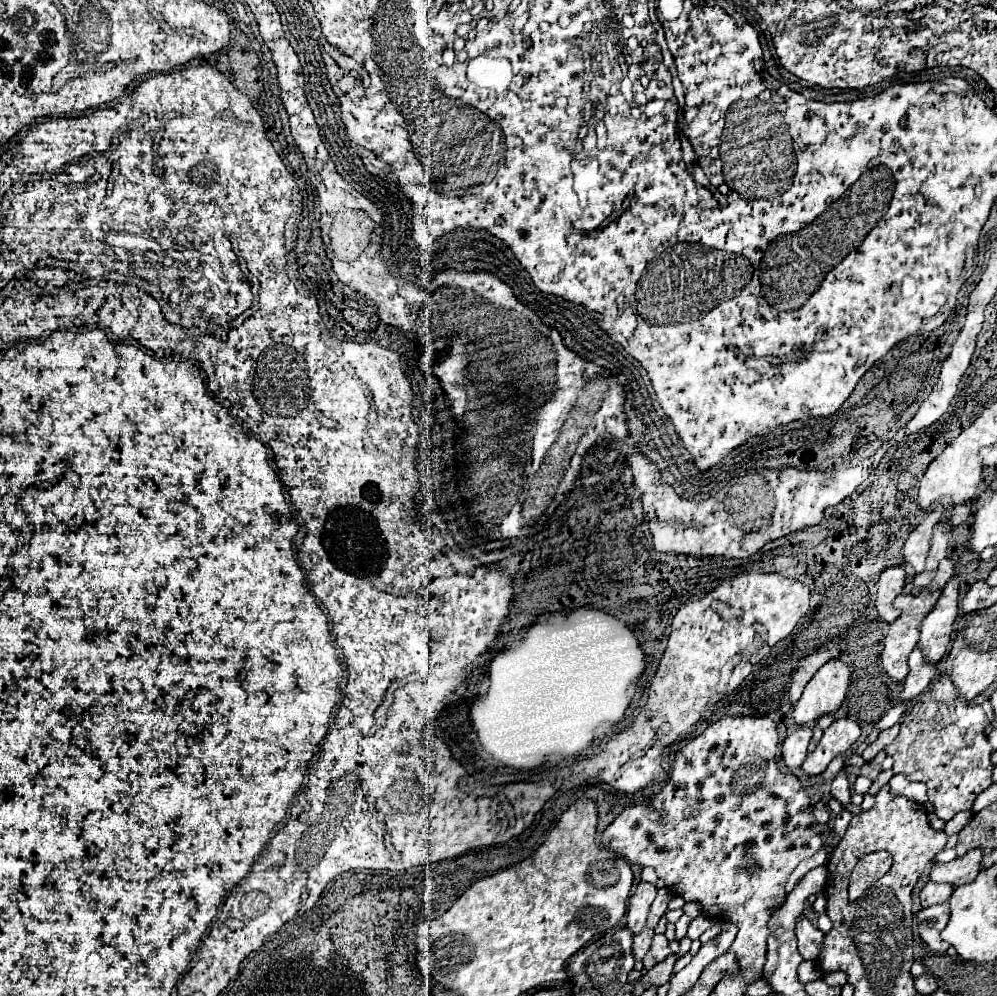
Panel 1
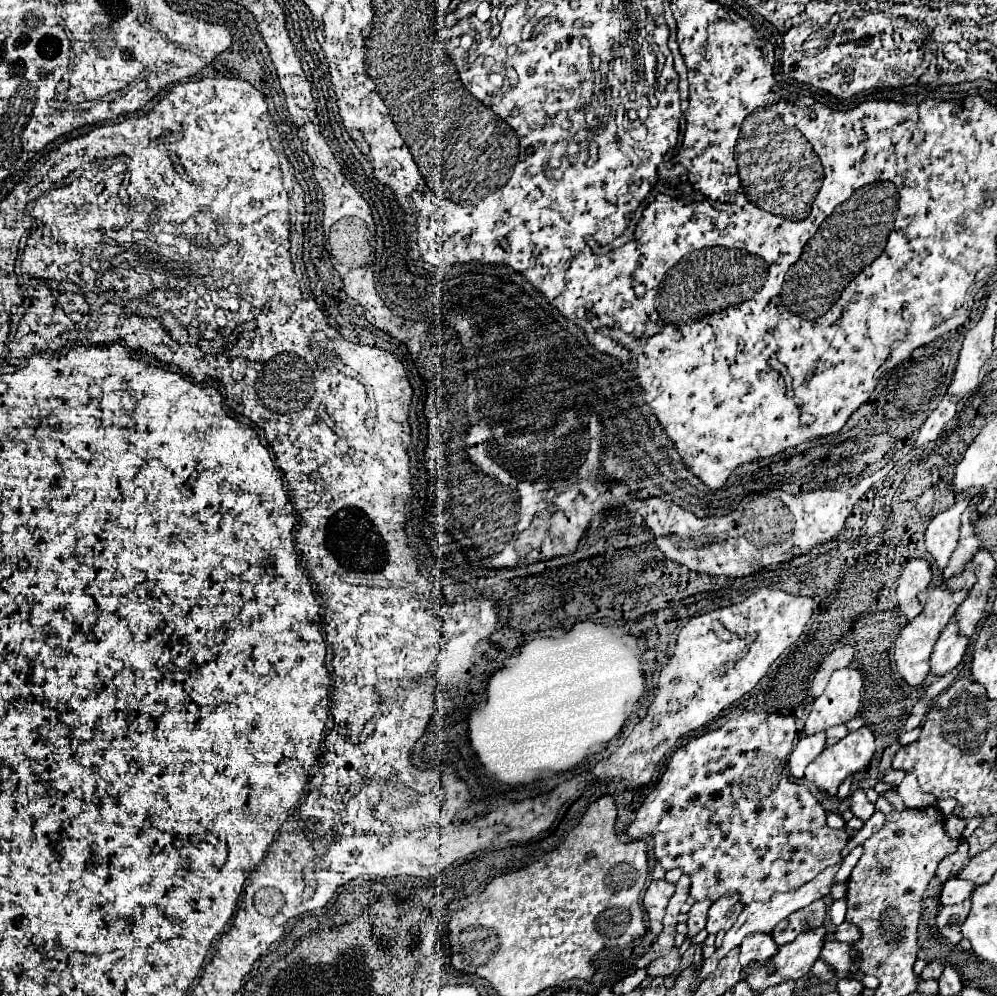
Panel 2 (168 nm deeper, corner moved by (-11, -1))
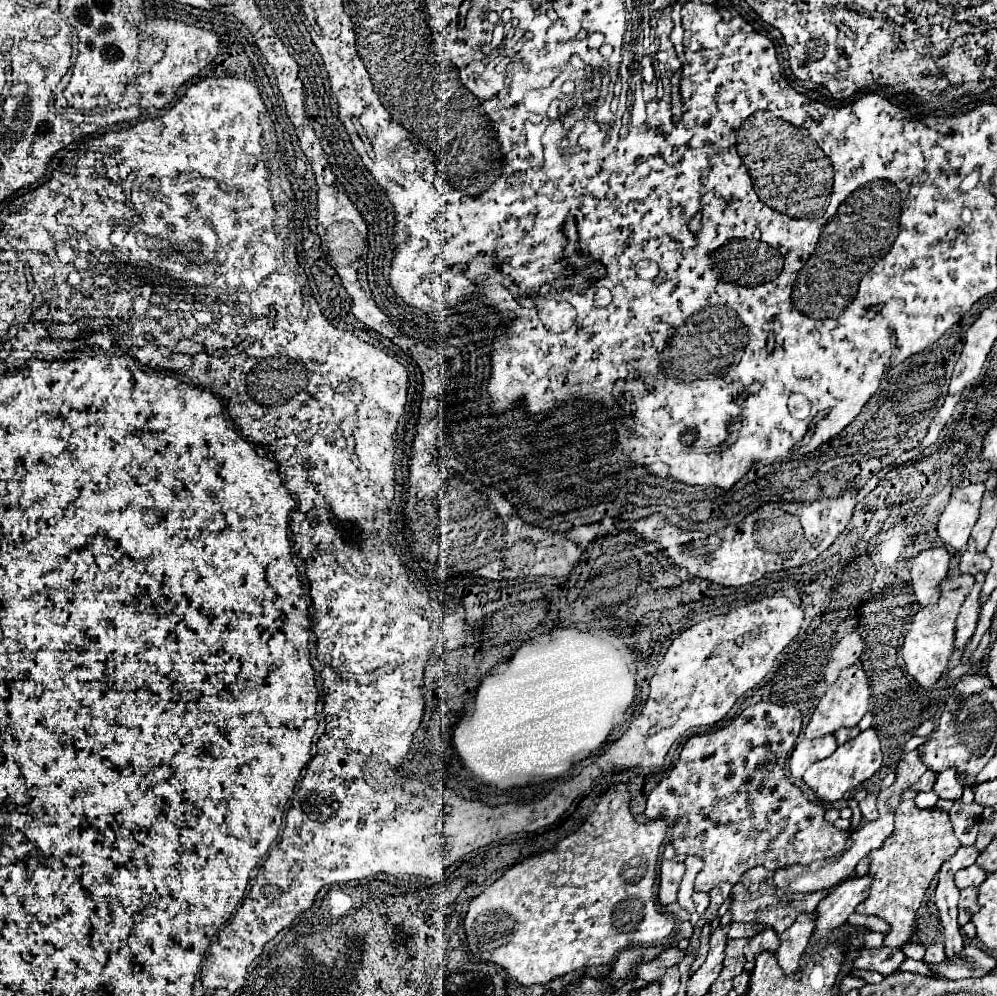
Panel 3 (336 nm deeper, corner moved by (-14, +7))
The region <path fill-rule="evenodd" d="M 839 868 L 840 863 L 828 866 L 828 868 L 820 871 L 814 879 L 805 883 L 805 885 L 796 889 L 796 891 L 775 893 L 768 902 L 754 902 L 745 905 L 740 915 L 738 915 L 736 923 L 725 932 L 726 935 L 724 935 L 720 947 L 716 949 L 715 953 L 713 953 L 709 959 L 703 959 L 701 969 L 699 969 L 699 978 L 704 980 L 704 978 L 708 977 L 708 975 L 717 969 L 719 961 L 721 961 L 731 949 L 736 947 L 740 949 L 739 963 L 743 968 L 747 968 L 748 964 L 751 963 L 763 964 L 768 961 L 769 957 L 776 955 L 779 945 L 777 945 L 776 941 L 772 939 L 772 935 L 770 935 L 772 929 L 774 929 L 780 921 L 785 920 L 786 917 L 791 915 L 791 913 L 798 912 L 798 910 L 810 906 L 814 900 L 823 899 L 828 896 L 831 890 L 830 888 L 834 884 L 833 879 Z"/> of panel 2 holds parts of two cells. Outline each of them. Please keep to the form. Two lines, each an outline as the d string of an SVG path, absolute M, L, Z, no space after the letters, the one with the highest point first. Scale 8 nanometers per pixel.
M840 863L828 866L828 868L820 871L814 879L811 879L808 883L805 883L805 885L802 885L802 887L796 889L796 891L775 893L768 902L754 902L750 903L749 905L745 905L744 909L740 912L740 915L738 915L736 923L734 923L734 925L732 925L732 927L725 932L726 935L724 935L720 947L716 949L715 953L713 953L709 959L703 959L701 969L699 969L699 978L704 980L704 978L708 977L708 975L715 971L719 961L721 961L731 949L739 947L742 940L745 939L747 935L757 931L767 934L771 933L772 929L774 929L780 921L783 921L783 919L785 920L786 917L791 915L791 913L798 912L798 910L802 910L804 907L810 906L814 900L823 899L824 897L828 896L828 893L831 890L830 888L834 884L833 879L835 878L839 868Z
M757 931L747 935L739 945L739 963L743 968L748 964L763 964L778 952L779 945L772 939L770 933Z

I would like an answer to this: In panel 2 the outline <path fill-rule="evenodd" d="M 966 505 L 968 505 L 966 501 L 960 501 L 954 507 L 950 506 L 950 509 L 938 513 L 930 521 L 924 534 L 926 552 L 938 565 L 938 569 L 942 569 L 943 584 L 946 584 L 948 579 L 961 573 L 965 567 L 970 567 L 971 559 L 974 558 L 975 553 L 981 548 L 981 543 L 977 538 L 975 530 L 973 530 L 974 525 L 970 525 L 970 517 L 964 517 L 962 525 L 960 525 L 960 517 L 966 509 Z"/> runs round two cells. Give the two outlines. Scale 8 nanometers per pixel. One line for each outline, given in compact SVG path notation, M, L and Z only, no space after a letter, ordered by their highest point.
M960 501L954 507L950 506L950 509L938 513L925 531L926 552L938 565L938 569L945 569L956 547L959 540L960 517L966 505L966 501Z
M964 517L959 528L959 540L950 560L948 560L948 564L942 570L943 584L946 584L948 579L961 573L965 567L970 567L971 559L981 548L981 543L973 528L974 525L970 525L970 517Z

